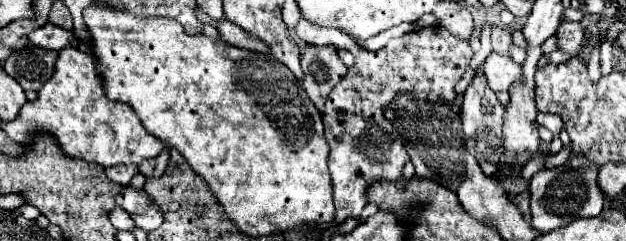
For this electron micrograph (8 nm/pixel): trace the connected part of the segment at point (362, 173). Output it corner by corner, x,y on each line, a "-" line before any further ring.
304,17
298,21
294,31
306,43
332,43
336,47
348,49
356,57
346,77
330,91
322,113
326,141
330,145
328,169
334,187
336,223
342,223
344,219
358,217
362,213
364,205
368,203
366,193
372,183
400,181
404,163
410,159
408,151
404,149
404,141
396,135
392,123
384,117
384,109
404,93
414,95
416,101
450,103
456,97
454,85
468,69
474,51
470,47
470,41
448,35
448,31
444,31
444,27
440,25
418,29
392,39
380,51
366,51
346,33
328,27
316,27
304,21

